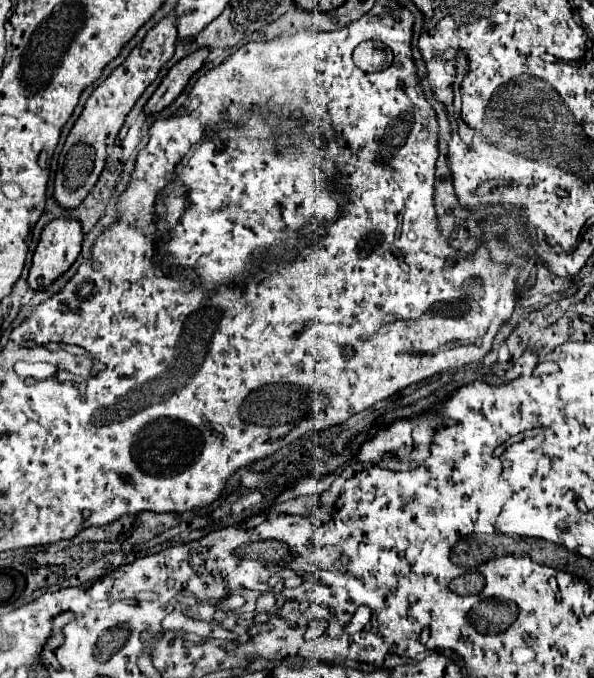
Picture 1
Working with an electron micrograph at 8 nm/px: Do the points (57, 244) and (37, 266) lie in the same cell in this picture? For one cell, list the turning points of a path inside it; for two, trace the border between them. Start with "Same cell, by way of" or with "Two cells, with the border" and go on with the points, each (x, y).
Same cell, by way of (53, 258)

